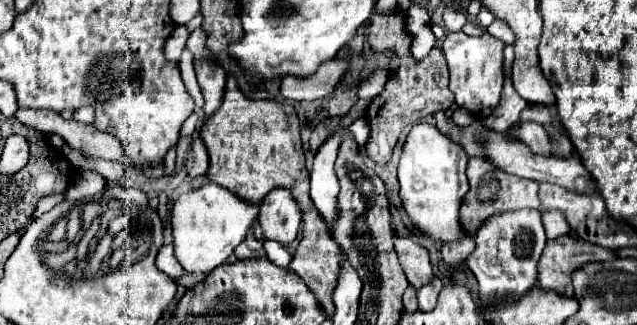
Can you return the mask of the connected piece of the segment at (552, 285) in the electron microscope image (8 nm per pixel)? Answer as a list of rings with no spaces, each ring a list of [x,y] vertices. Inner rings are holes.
[[[562,235],[556,239],[548,239],[546,249],[538,263],[538,281],[546,291],[556,291],[564,297],[574,295],[572,273],[586,263],[594,261],[612,261],[618,259],[614,249],[596,247],[594,243],[584,243],[572,239],[570,235]]]

